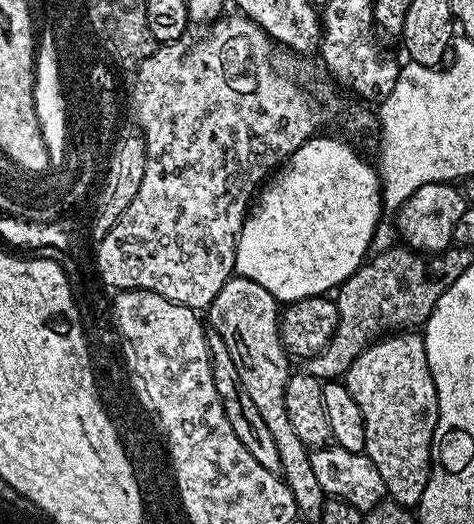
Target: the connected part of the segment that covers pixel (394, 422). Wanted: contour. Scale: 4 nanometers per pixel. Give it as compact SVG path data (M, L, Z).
M397 331L382 336L353 360L351 367L343 374L343 383L347 391L351 391L351 399L359 403L359 411L363 411L364 454L371 459L375 471L383 475L386 494L399 505L417 506L421 502L423 487L427 487L429 456L433 450L433 432L439 415L439 399L435 379L427 363L424 336L417 331Z

